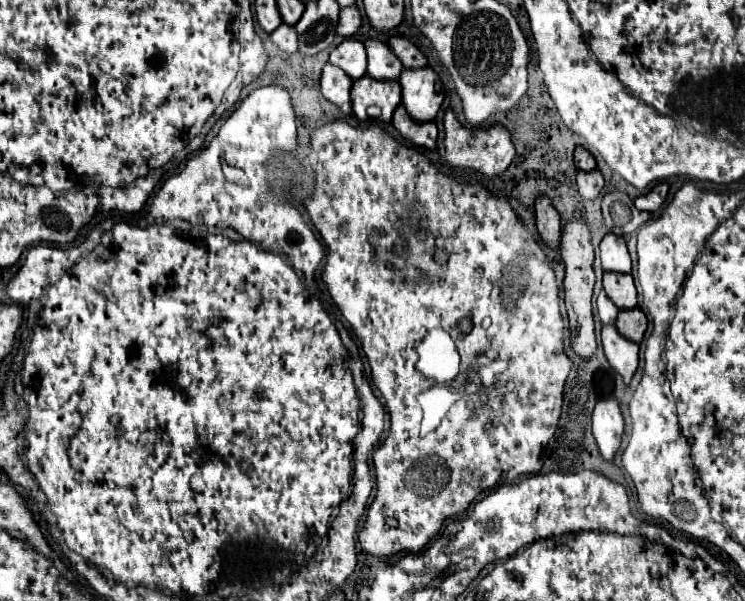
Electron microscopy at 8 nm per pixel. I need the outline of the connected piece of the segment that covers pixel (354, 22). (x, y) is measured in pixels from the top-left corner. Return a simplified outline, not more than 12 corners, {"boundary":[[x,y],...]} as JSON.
{"boundary":[[357,7],[341,9],[337,35],[347,39],[357,33],[361,15]]}

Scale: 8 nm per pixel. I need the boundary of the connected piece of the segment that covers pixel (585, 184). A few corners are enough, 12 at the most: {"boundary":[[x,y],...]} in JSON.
{"boundary":[[599,171],[577,173],[579,195],[595,201],[603,189]]}

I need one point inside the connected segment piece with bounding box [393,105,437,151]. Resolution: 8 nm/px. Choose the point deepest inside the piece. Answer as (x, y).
(424, 136)

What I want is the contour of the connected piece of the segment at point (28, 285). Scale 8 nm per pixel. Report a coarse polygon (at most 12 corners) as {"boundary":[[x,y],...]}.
{"boundary":[[37,245],[7,283],[17,305],[39,301],[53,277],[79,257],[77,249]]}

